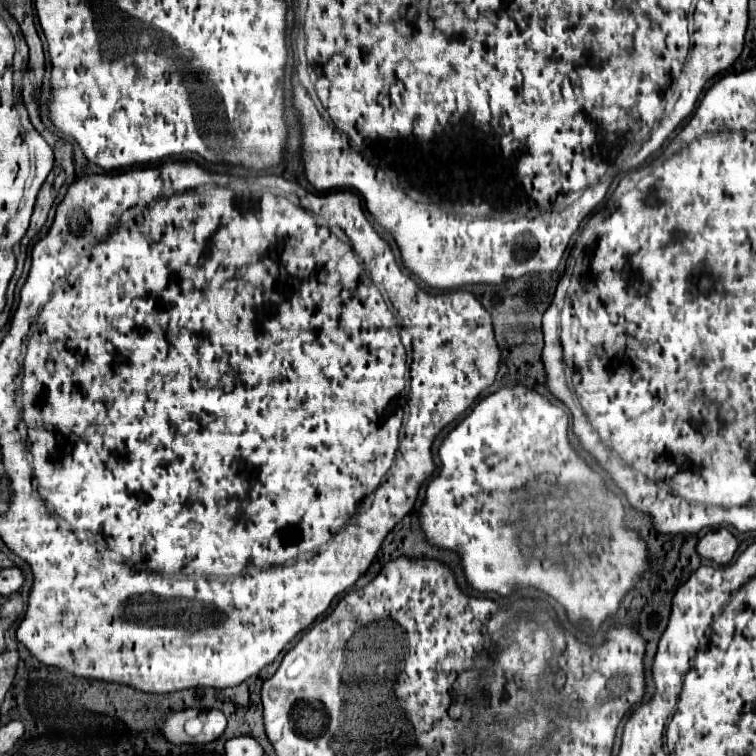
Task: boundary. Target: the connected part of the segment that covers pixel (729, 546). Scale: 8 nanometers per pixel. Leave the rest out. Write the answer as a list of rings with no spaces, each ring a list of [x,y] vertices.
[[[719,528],[719,530],[707,532],[697,542],[695,550],[705,560],[711,560],[711,562],[717,562],[717,564],[729,564],[735,550],[737,550],[737,540],[727,528]]]

